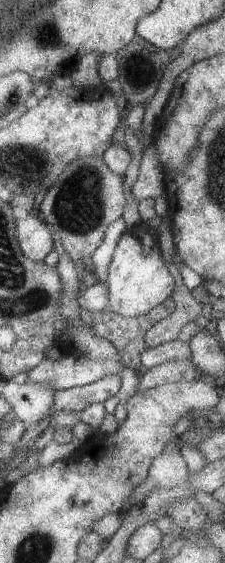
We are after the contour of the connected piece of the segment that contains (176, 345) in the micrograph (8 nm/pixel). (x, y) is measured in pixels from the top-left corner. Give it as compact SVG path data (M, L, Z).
M173 339L171 342L149 347L140 353L140 368L137 376L147 369L165 361L184 360L190 358L190 346L188 341Z

